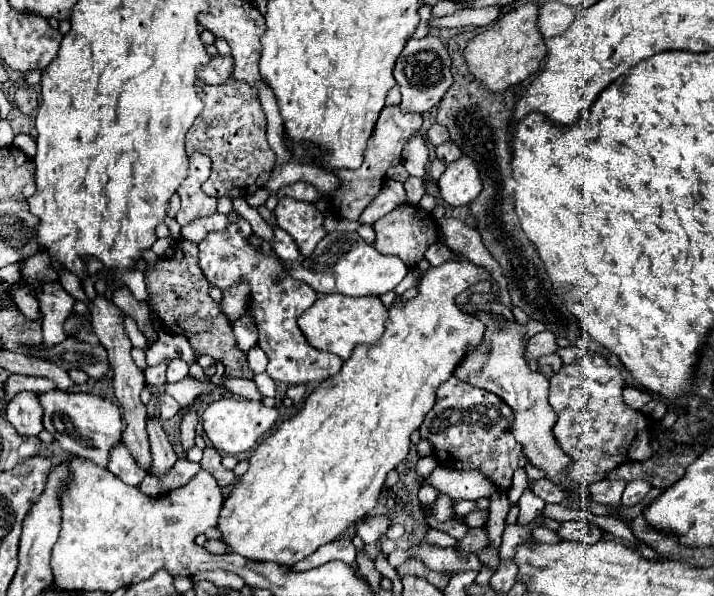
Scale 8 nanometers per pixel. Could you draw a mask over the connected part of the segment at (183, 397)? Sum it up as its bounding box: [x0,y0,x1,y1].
[147,377,223,407]

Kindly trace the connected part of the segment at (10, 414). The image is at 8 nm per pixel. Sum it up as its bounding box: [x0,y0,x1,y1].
[5,393,43,435]

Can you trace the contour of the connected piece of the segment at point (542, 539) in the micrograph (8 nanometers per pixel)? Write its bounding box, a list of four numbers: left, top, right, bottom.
[533,527,561,543]

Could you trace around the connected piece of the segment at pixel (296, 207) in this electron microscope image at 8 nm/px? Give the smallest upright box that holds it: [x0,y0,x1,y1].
[273,195,327,257]

